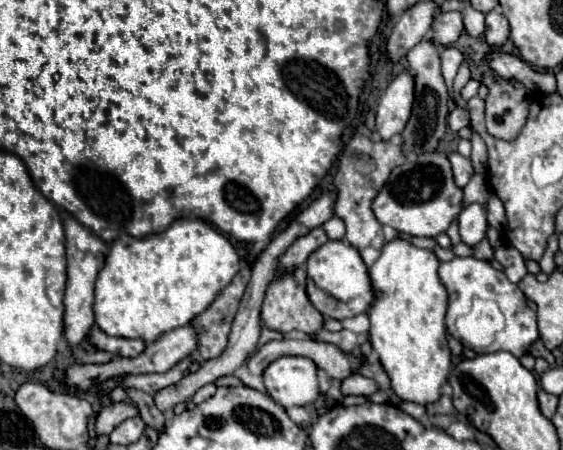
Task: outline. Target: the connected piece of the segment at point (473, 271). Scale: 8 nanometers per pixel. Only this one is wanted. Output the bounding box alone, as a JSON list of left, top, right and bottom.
[439,256,539,358]

